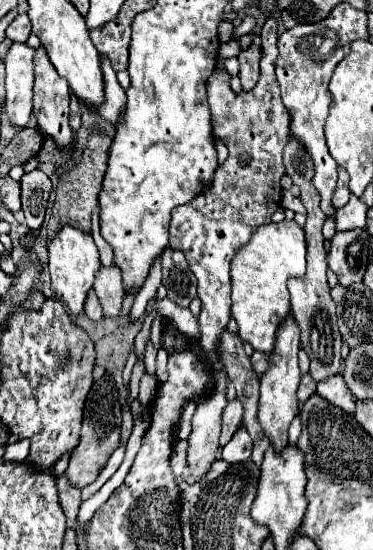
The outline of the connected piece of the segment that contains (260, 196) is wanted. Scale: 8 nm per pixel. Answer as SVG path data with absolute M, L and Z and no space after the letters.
M267 18L261 28L261 78L257 86L251 92L241 92L239 96L233 94L233 90L229 88L229 74L223 66L217 66L207 78L213 132L227 146L229 156L223 164L219 164L213 186L209 190L193 198L189 204L183 204L173 210L173 220L169 228L169 246L185 252L185 258L199 282L199 344L209 358L213 376L211 394L197 400L197 410L191 420L191 434L187 438L187 466L191 468L193 478L199 482L205 478L211 462L215 460L221 434L221 414L227 404L227 374L221 368L217 344L231 318L229 264L233 252L237 252L239 246L249 242L251 232L255 232L257 226L271 222L273 212L281 208L279 204L283 190L279 180L285 174L283 148L289 138L291 120L287 108L281 104L279 84L275 80L277 54L277 20Z

